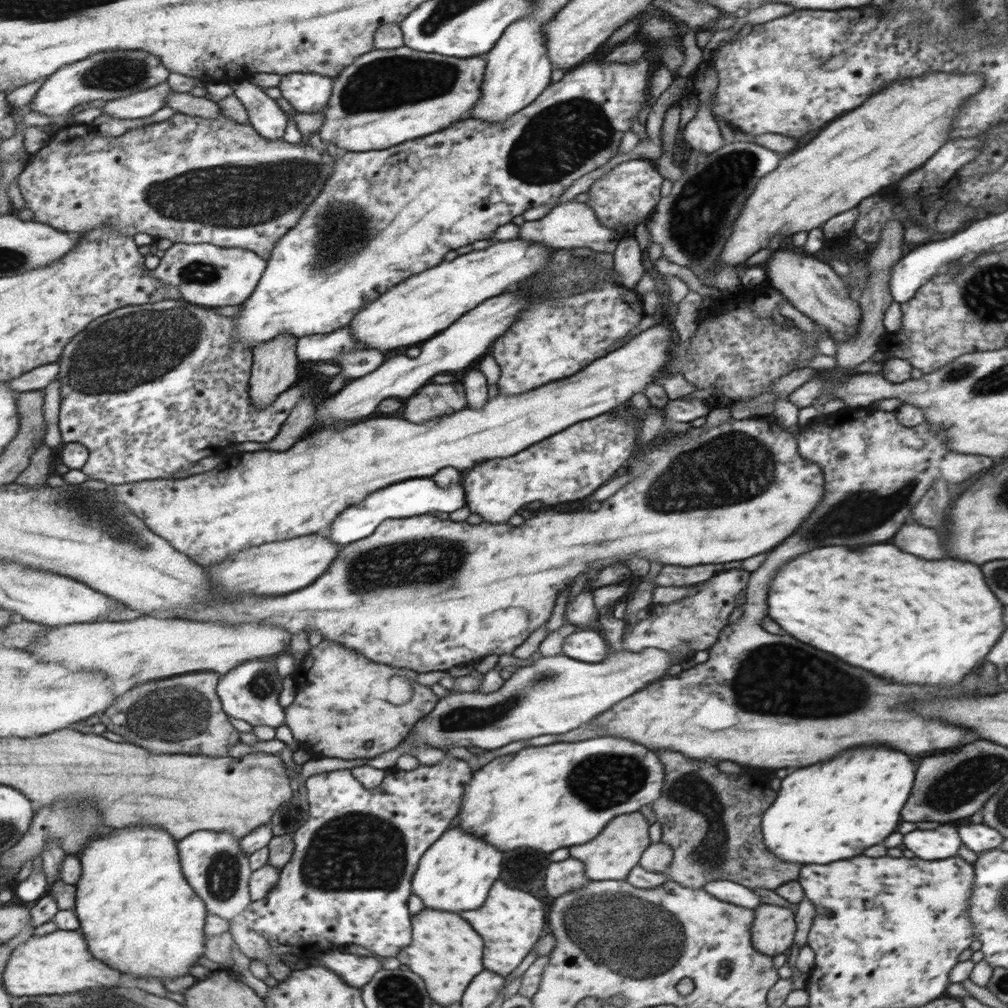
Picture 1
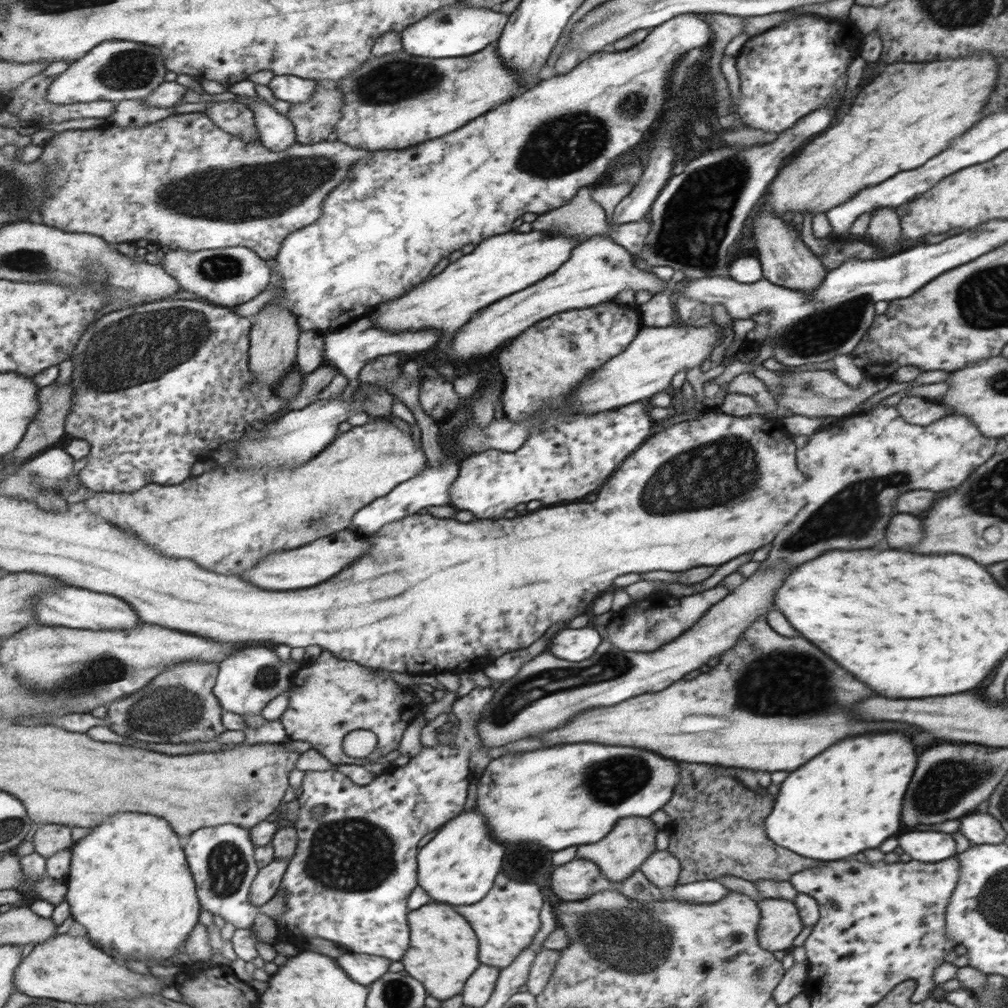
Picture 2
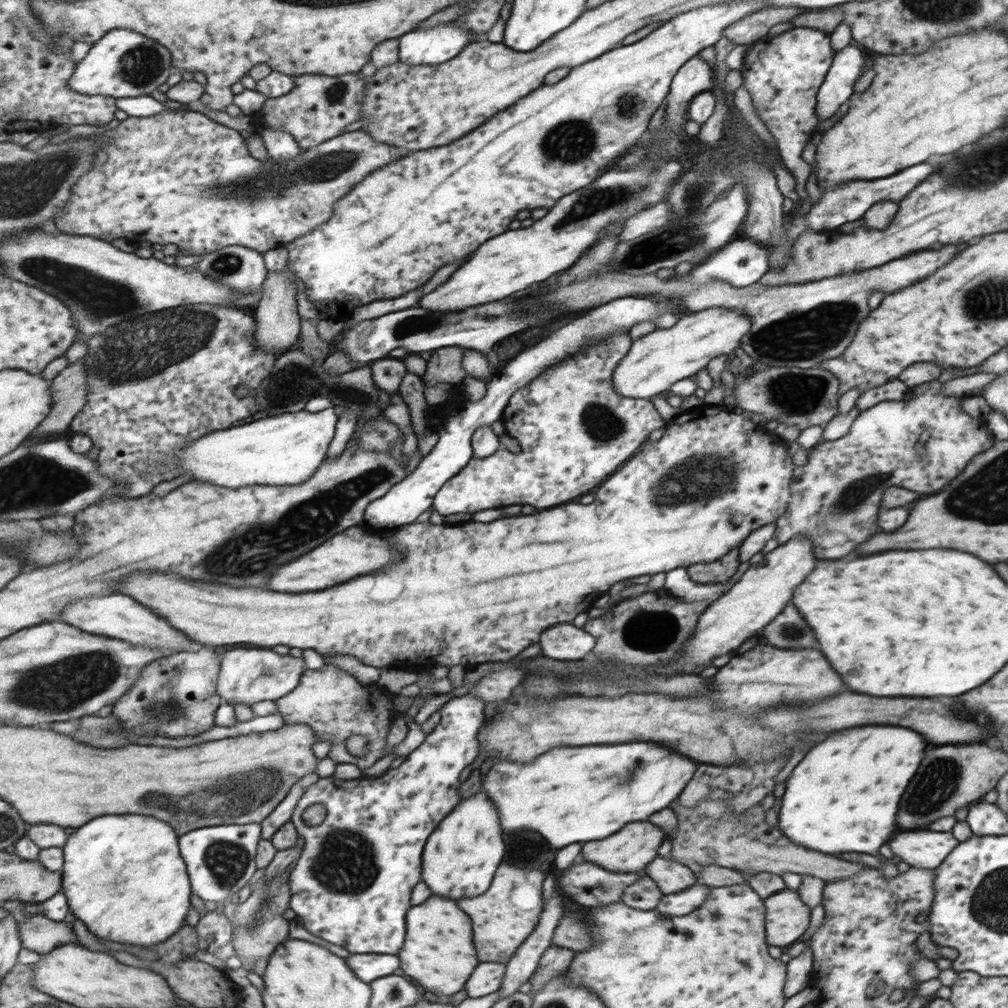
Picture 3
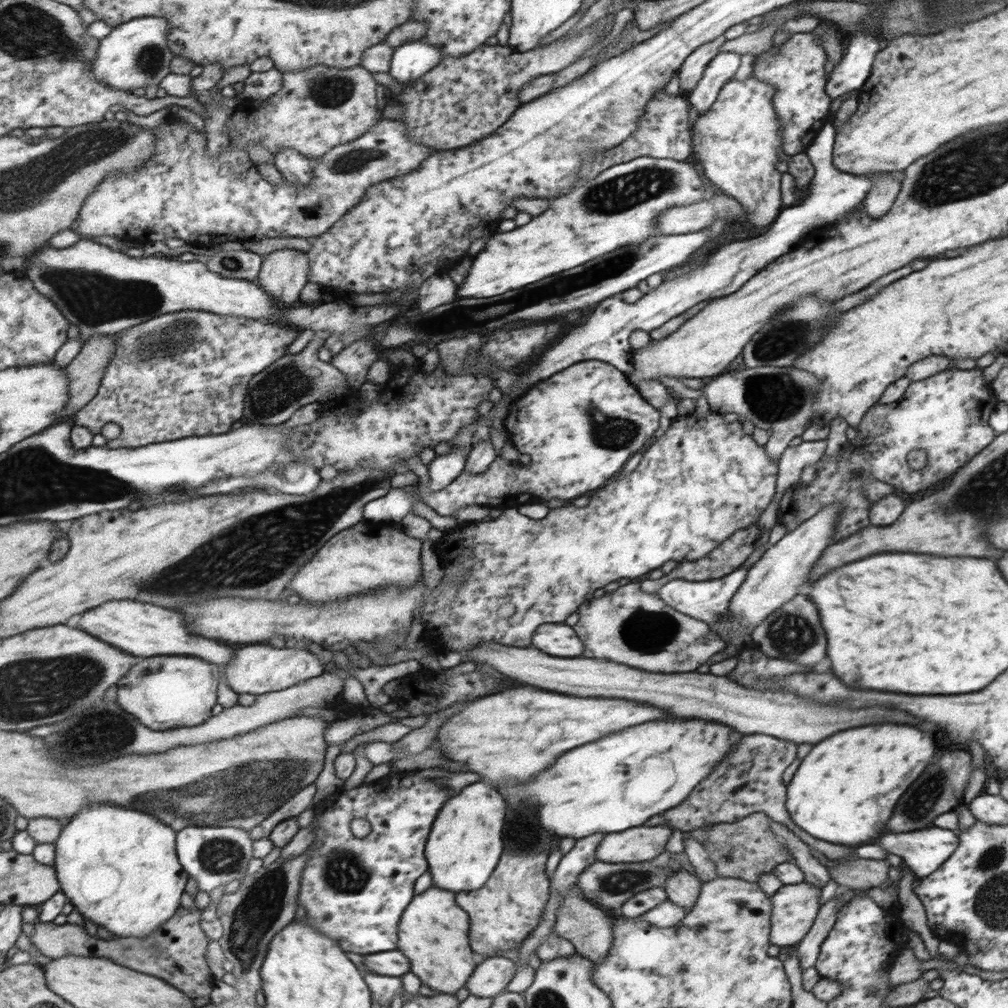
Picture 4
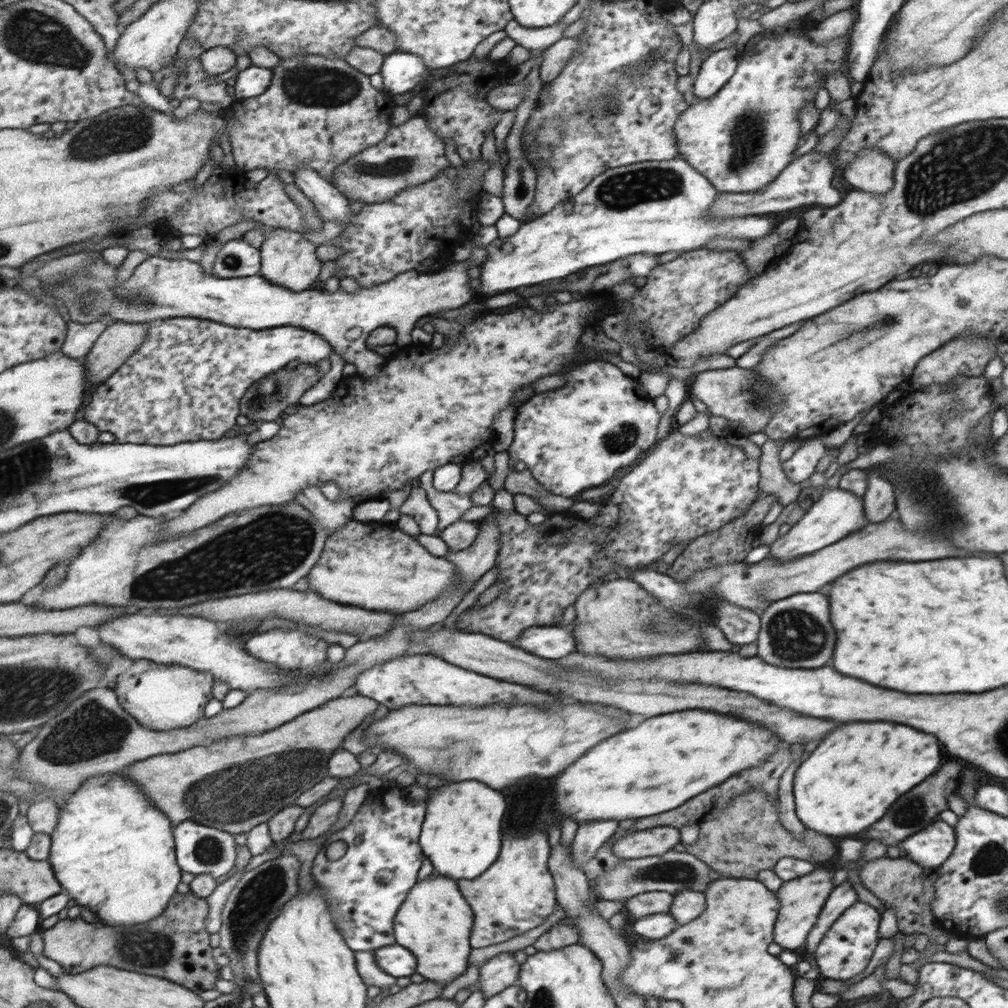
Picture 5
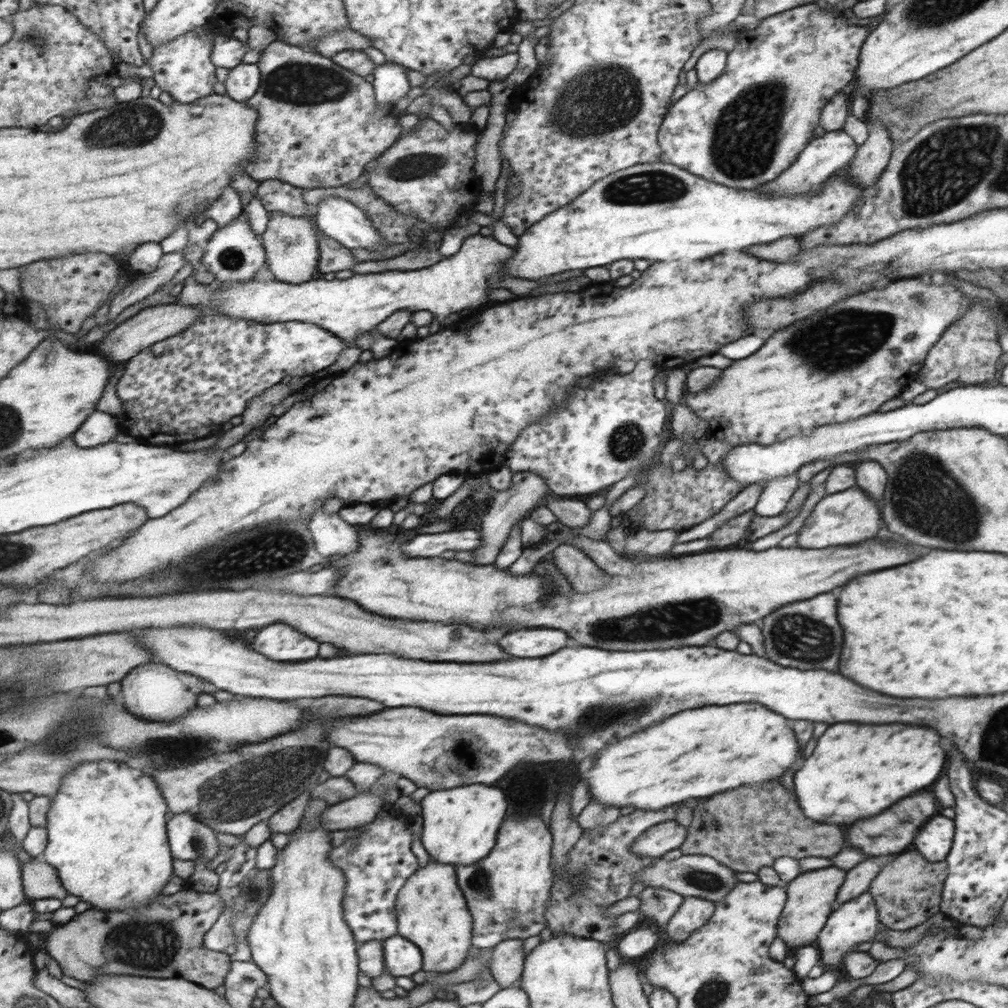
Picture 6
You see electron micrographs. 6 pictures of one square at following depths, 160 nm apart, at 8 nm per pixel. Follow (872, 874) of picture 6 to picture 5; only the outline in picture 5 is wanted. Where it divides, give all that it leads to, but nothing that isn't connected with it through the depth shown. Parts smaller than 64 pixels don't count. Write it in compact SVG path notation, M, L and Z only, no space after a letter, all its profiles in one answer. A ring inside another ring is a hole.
M846 880L834 887L828 902L825 903L817 925L810 931L808 942L805 943L806 952L810 952L810 954L815 952L818 943L827 933L827 930L856 901L858 901L858 895L856 895L856 890L852 887L850 881Z

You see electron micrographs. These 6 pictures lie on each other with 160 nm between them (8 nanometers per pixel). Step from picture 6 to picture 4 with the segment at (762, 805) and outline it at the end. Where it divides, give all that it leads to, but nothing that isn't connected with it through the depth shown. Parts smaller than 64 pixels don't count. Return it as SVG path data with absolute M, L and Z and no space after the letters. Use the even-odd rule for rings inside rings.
M756 812L733 824L718 823L712 826L712 830L708 832L707 845L716 864L717 874L720 877L732 877L756 883L762 875L772 873L778 864L784 864L788 860L794 861L792 855L781 847L778 835L774 834L774 825L774 820L770 820L766 814Z

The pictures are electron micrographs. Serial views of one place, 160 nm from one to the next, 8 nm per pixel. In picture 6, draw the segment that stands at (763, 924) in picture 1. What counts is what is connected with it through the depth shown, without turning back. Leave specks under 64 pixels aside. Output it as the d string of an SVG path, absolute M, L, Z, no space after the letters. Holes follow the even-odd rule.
M836 866L802 872L794 880L786 884L789 891L789 902L778 927L778 938L787 946L802 947L815 944L818 935L824 930L835 909L837 895L844 886L848 872Z

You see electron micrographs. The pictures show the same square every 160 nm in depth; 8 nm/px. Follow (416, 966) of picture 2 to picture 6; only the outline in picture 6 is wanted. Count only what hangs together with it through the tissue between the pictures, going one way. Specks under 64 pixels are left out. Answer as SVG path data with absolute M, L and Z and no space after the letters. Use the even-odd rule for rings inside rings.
M428 862L422 867L422 872L406 884L402 896L397 896L397 934L414 940L422 952L426 952L426 968L430 972L452 972L458 968L471 950L472 915L466 908L466 900L456 884L454 866Z

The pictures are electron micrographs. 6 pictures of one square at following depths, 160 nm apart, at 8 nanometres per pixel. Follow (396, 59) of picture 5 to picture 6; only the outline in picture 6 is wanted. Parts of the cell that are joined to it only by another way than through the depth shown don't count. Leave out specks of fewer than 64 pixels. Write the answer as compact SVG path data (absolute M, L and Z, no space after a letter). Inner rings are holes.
M387 61L375 66L373 75L377 100L382 102L384 109L394 106L401 98L406 97L406 92L410 90L406 70L402 68L402 64Z

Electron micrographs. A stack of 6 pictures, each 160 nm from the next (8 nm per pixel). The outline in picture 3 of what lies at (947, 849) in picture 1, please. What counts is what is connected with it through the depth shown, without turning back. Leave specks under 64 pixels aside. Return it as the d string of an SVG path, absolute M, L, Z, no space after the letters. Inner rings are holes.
M904 832L890 840L890 848L896 856L916 868L935 869L941 866L958 845L950 832Z

